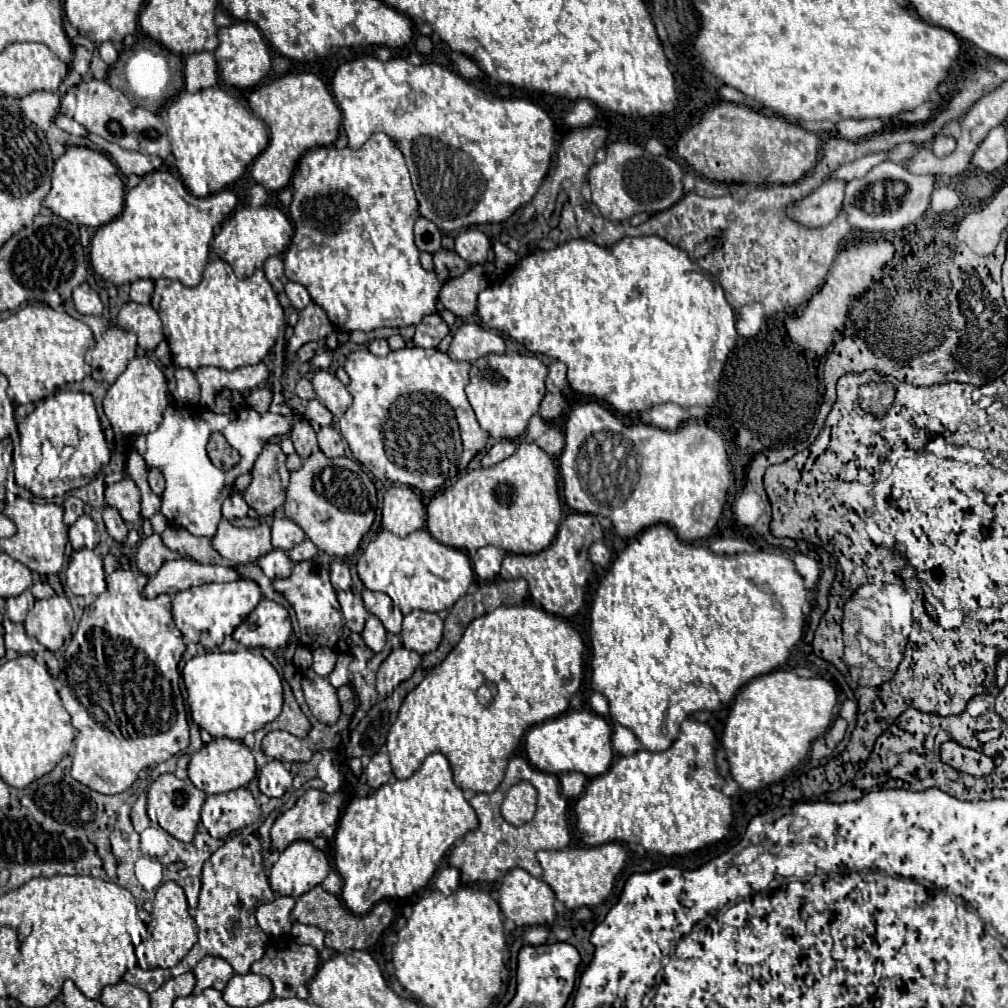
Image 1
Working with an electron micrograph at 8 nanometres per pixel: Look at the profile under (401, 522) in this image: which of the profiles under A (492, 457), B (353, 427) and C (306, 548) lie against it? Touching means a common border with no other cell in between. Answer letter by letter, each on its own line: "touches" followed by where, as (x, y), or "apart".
A: apart
B: touches (408, 485)
C: apart

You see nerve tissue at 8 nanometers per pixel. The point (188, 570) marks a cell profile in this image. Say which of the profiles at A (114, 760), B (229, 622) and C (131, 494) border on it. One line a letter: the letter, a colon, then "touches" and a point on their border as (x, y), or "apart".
A: touches (154, 596)
B: touches (207, 583)
C: apart

